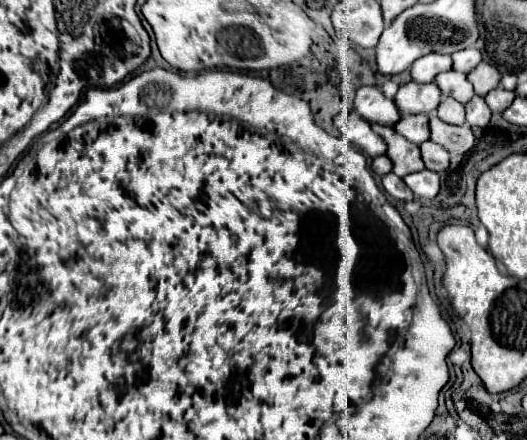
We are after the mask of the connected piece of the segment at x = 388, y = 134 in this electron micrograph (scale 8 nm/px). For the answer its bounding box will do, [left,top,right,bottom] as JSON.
[371,123,425,177]

